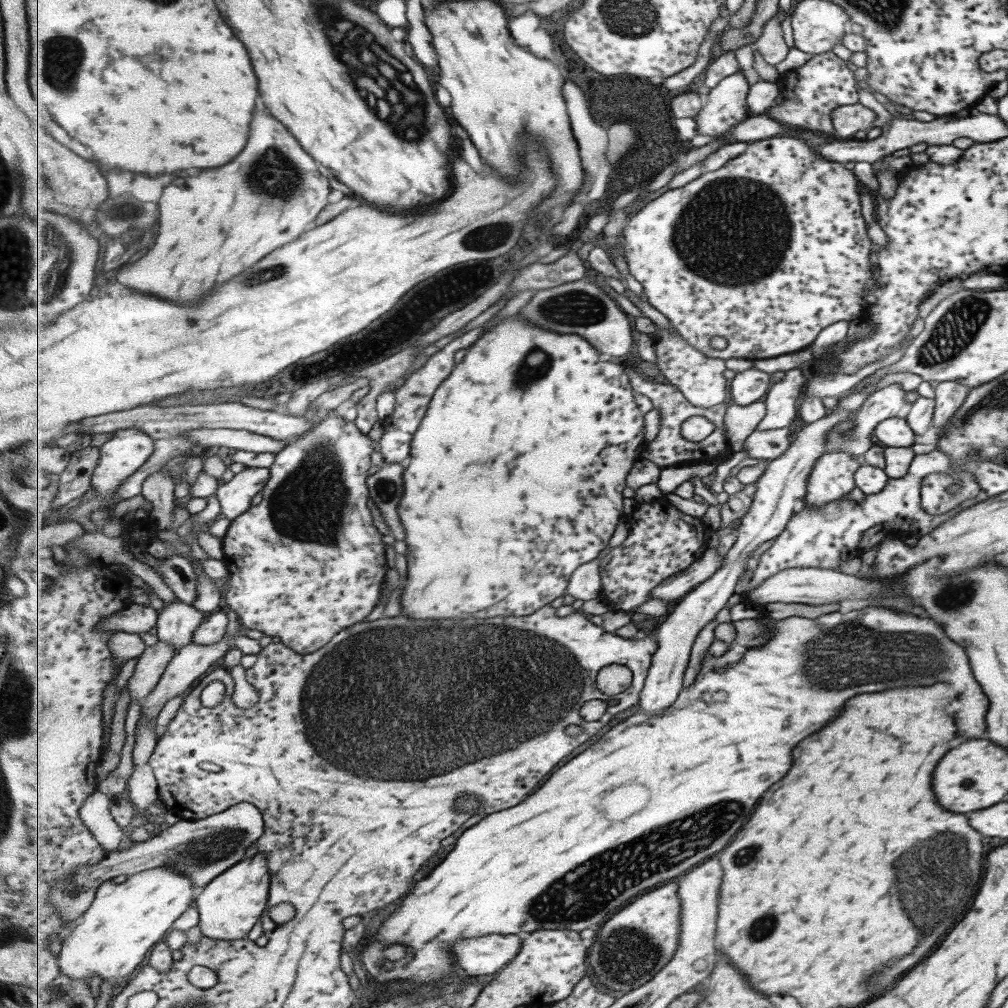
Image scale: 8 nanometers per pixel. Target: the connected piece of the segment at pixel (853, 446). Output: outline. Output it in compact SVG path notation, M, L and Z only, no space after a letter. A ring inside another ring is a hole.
M898 383L889 384L877 391L873 391L864 401L863 404L855 411L853 418L847 417L839 424L832 428L826 436L826 452L845 451L861 458L862 454L873 445L873 436L875 425L881 420L897 416L897 412L905 404L905 391L903 386Z

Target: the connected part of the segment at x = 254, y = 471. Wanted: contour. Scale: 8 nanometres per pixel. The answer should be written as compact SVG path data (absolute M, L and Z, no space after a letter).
M247 467L237 473L229 482L220 485L216 497L220 500L222 506L222 516L233 521L235 518L249 512L253 498L265 488L267 481L271 478L271 473L270 468Z

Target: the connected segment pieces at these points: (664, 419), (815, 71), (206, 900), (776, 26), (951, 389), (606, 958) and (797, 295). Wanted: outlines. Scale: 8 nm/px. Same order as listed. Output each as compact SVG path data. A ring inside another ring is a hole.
M628 368L630 381L636 392L647 395L660 412L659 433L655 439L646 444L642 458L649 459L651 462L658 464L661 468L689 465L691 463L717 463L721 464L733 454L733 448L730 448L730 433L726 431L726 412L729 402L723 402L703 408L695 406L675 385L666 382L650 382L645 380L637 370ZM692 416L705 416L713 424L716 424L716 430L709 437L699 442L687 440L683 436L682 426L686 420Z
M830 52L813 55L803 66L782 74L777 83L783 102L773 106L768 115L789 128L811 130L832 137L835 108L858 103L858 85L853 78L853 68L843 58Z
M257 852L250 858L235 864L203 888L197 896L195 908L199 912L198 925L209 938L238 941L253 931L261 914L268 912L270 902L271 873L268 856Z
M779 12L779 14L767 21L767 24L764 26L763 35L754 44L754 50L757 50L765 62L773 67L781 64L787 58L791 48L785 42L782 12Z
M955 381L938 382L934 387L934 409L932 412L933 426L942 433L945 423L952 414L963 404L968 393L968 386Z
M675 882L641 896L598 931L590 954L598 982L611 991L626 995L649 983L675 958L682 933L683 907L679 887Z
M773 137L749 143L747 152L744 152L741 156L737 156L733 160L727 162L727 164L719 169L719 171L705 173L701 178L697 178L697 180L682 186L681 188L674 188L673 190L667 190L664 193L661 193L661 196L658 196L653 201L649 201L629 220L628 225L624 228L623 241L630 274L643 286L645 299L655 309L661 312L669 322L671 322L672 326L678 331L678 334L680 334L685 340L688 340L695 348L706 353L707 356L719 357L723 360L729 360L729 358L748 358L756 361L759 359L775 358L782 354L789 354L796 350L809 347L810 344L814 342L814 339L822 328L829 327L830 324L838 323L839 321L849 322L853 319L859 319L859 317L864 314L865 310L869 308L869 304L863 299L863 294L866 293L867 289L877 289L877 284L873 285L873 282L875 282L873 280L875 279L871 276L871 269L869 269L869 265L873 264L869 256L869 254L871 254L869 249L871 248L872 243L868 239L866 224L863 222L861 212L859 211L859 190L857 190L859 186L857 186L857 184L863 185L861 182L857 182L857 178L855 178L849 170L845 170L845 168L841 166L841 163L823 159L817 154L817 152L814 152L814 149L807 146L805 141L795 139L794 137ZM715 336L722 336L726 339L726 347L724 349L717 350L711 346L711 340L713 340Z

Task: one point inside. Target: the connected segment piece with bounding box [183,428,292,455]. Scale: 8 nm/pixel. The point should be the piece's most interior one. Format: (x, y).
(244, 440)

